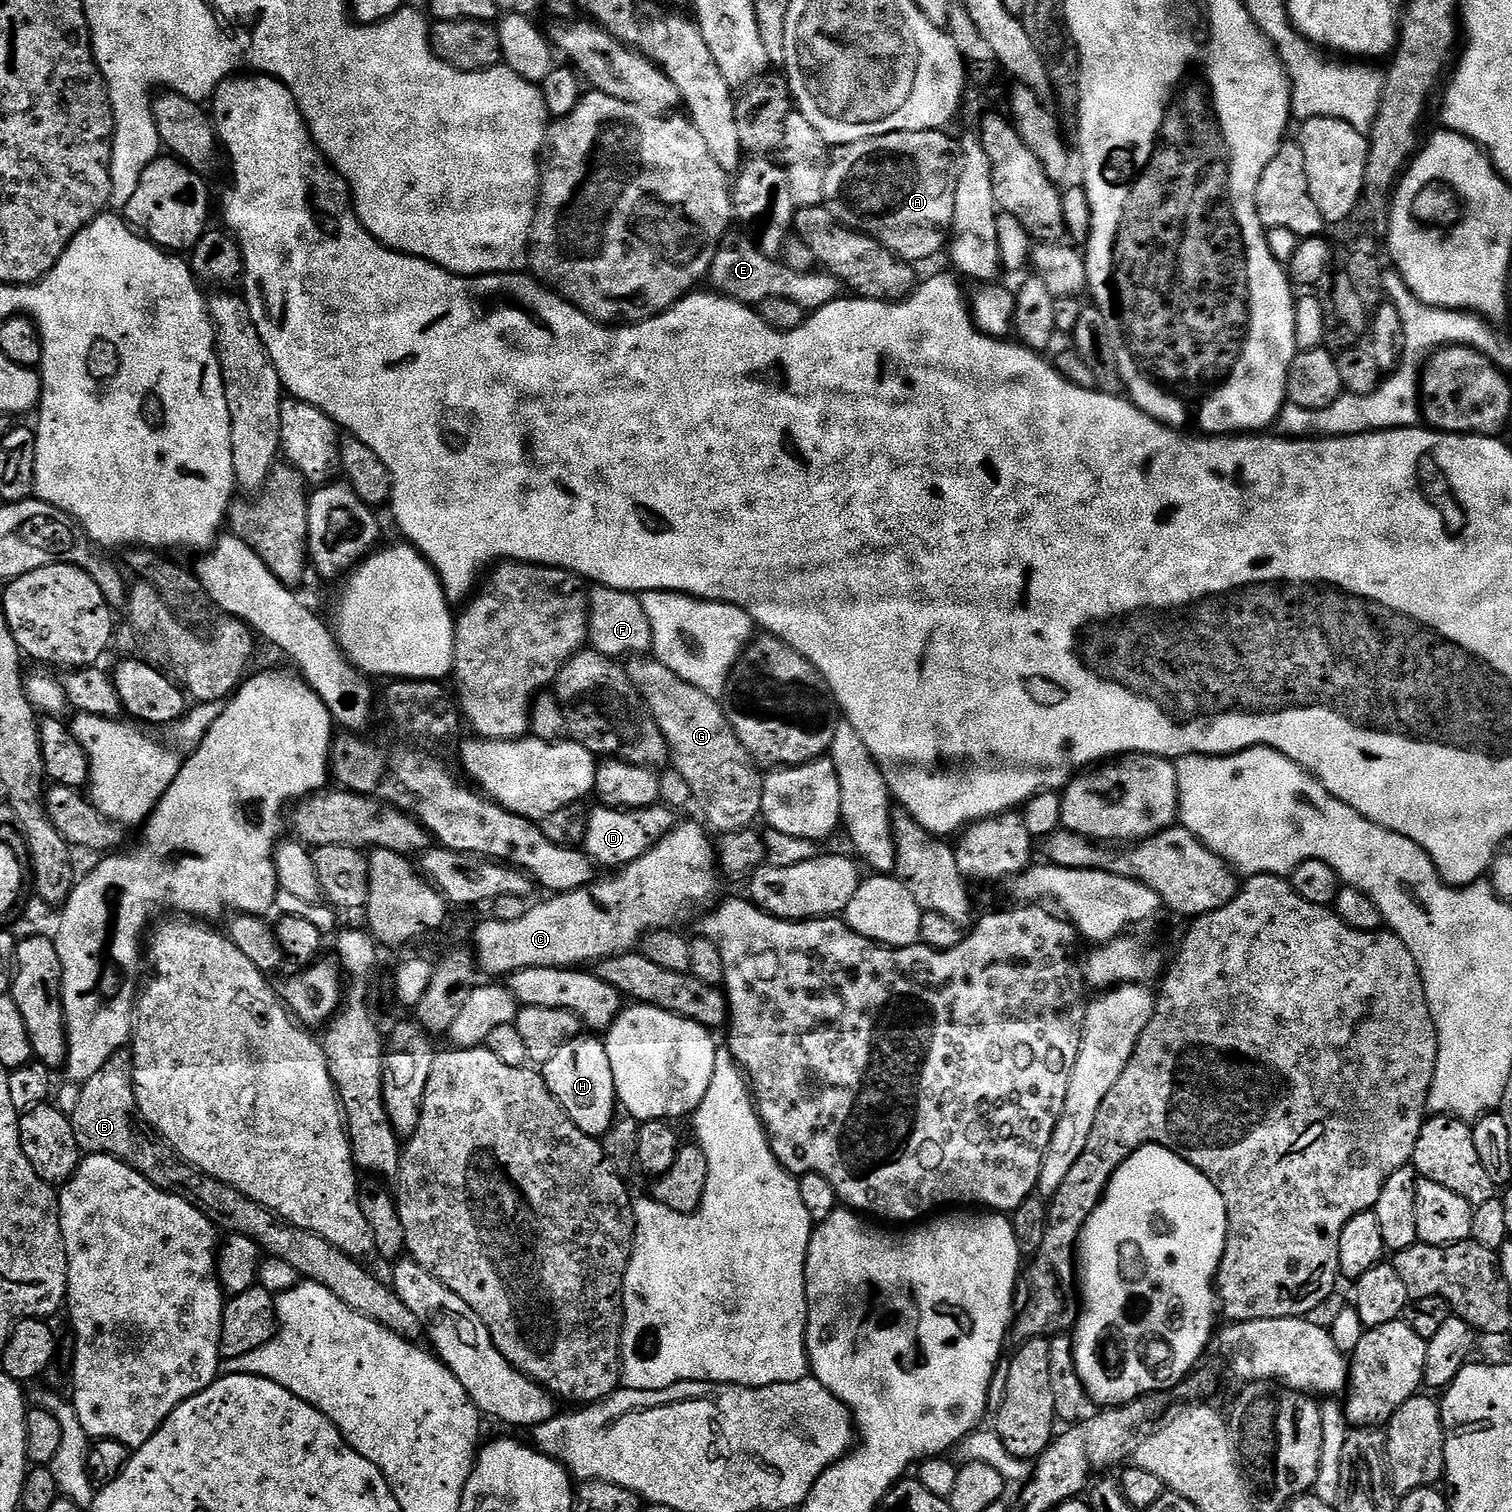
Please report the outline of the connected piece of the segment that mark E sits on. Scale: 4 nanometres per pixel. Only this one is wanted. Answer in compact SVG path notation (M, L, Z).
M744 236L738 237L736 244L728 242L721 247L708 271L707 279L712 280L711 287L719 295L731 296L740 304L758 306L769 298L786 298L786 302L798 302L798 306L802 306L808 314L842 296L842 285L838 277L823 270L790 270L790 266L779 259L766 255L755 239L747 240Z

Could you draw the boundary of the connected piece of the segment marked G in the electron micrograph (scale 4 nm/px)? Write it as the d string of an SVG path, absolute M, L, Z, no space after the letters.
M632 658L627 661L626 671L628 677L632 679L632 684L640 692L640 699L643 700L644 707L650 710L654 722L658 722L658 730L662 730L662 734L668 743L668 751L670 753L671 763L674 765L674 770L678 774L682 774L682 778L686 778L686 782L689 783L693 801L695 801L697 805L700 803L700 808L704 811L705 818L703 817L703 819L707 821L713 829L716 827L718 830L717 833L720 834L725 832L741 832L744 828L753 827L753 825L757 823L755 820L758 820L758 817L761 815L760 807L762 806L762 794L764 793L764 776L756 761L752 759L752 755L746 750L746 746L742 746L742 742L738 738L736 731L732 729L732 723L728 721L728 713L725 705L721 703L717 697L698 690L698 686L690 686L690 682L678 678L678 674L674 674L674 670L670 670L670 666L666 666L661 660L655 658Z

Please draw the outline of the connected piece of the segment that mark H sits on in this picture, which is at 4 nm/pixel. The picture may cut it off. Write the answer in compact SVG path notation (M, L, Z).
M592 1034L576 1036L542 1065L542 1075L578 1130L597 1138L603 1138L610 1131L618 1119L618 1101L614 1070L610 1070L610 1054L606 1054L603 1039Z

